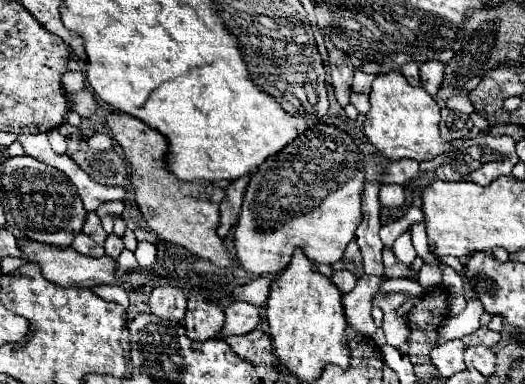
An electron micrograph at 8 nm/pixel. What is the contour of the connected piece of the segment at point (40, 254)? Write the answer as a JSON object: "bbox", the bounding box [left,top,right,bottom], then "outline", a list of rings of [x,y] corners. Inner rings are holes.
{"bbox":[20,240,120,288],"outline":[[[20,240],[20,248],[24,250],[26,260],[38,262],[40,268],[42,268],[42,274],[46,276],[46,280],[50,280],[50,282],[54,282],[58,286],[92,288],[92,286],[98,286],[98,284],[112,284],[112,286],[120,284],[120,274],[118,274],[116,262],[110,260],[110,256],[92,258],[92,256],[78,254],[72,248],[54,248],[54,246],[48,246],[48,244],[26,242],[26,240]]]}

